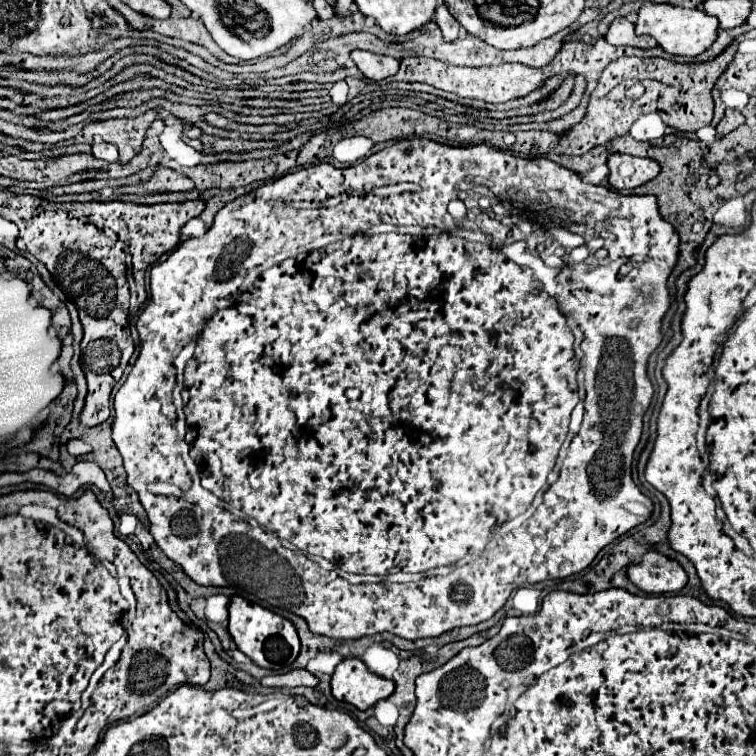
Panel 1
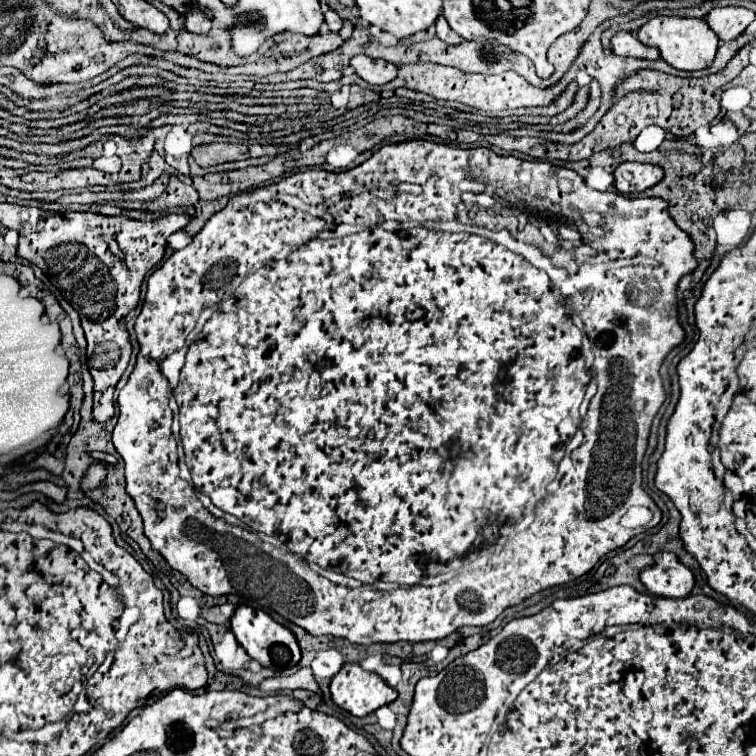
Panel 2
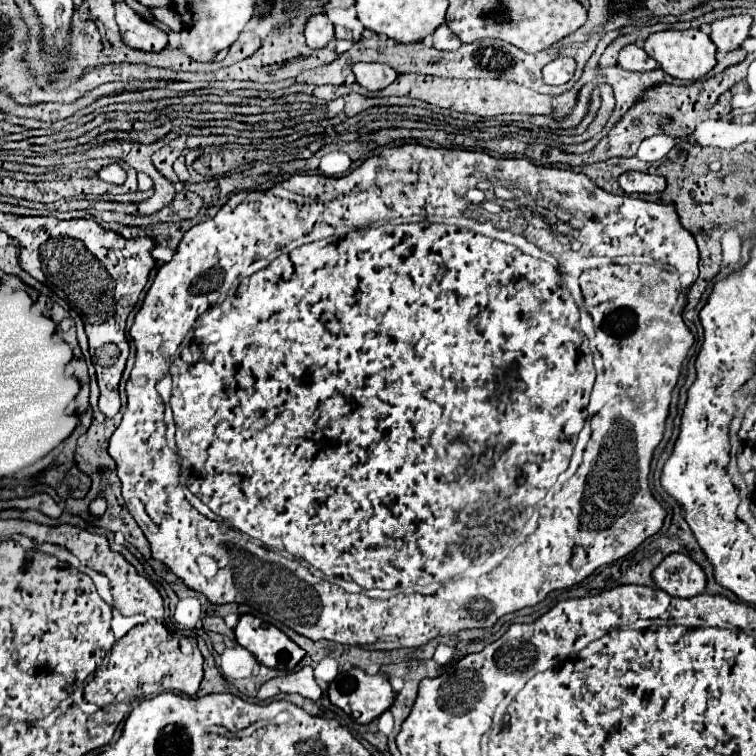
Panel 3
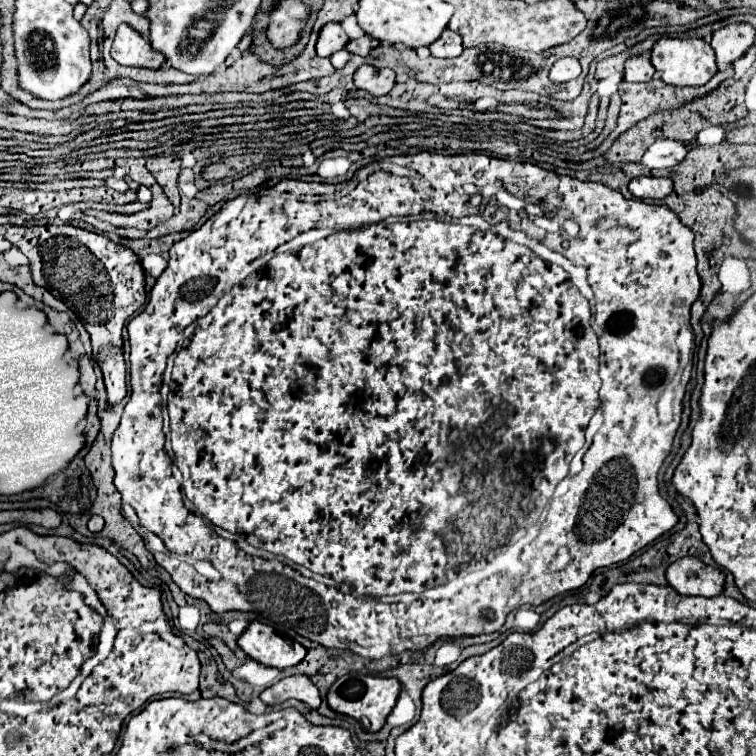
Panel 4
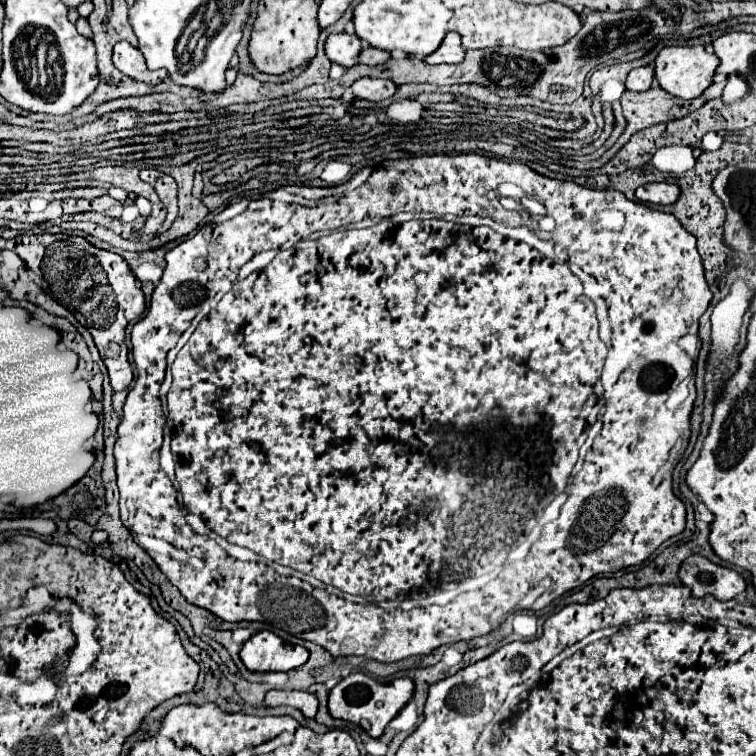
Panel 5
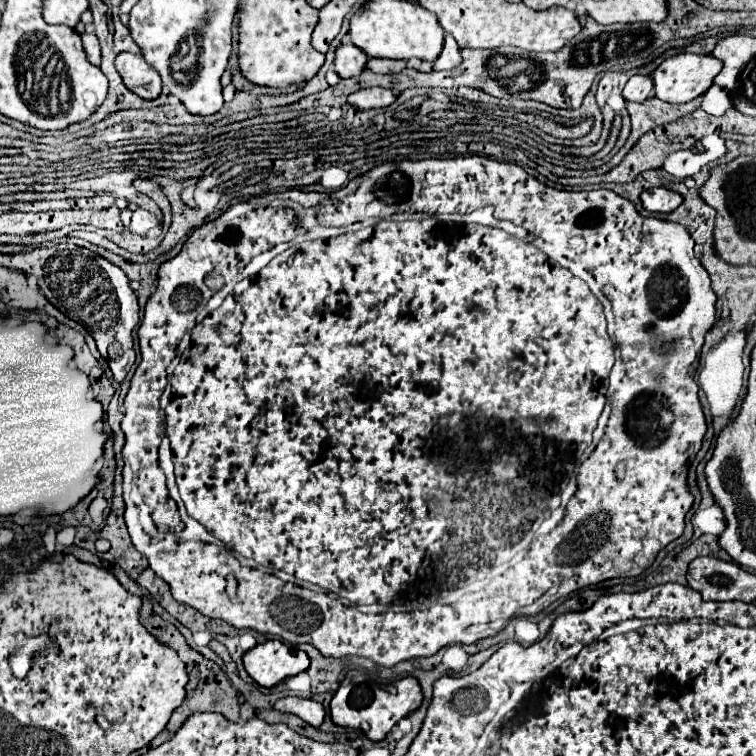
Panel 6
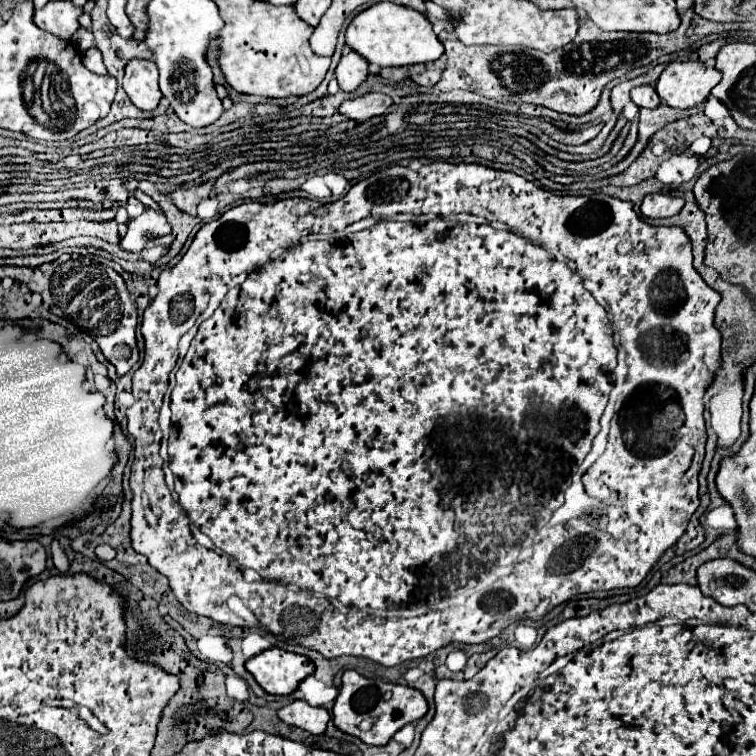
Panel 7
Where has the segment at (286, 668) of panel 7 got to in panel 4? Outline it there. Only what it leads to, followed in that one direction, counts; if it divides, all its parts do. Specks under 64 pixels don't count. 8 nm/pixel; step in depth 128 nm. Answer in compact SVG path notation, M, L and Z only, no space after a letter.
M256 620L238 638L238 646L248 658L274 668L296 666L306 656L306 648L302 644L294 640L284 640L274 632L272 626L266 626Z

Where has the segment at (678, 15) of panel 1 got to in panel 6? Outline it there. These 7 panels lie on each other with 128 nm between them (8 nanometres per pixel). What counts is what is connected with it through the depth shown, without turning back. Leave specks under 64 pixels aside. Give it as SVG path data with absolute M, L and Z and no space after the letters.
M676 54L666 58L656 72L654 78L654 96L670 102L684 104L702 96L722 70L720 60L714 56L700 54Z

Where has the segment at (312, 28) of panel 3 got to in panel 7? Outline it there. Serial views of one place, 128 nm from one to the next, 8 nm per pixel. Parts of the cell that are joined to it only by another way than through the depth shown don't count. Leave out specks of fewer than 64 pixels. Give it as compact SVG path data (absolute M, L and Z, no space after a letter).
M344 48L334 74L340 90L354 92L368 76L368 62L362 56L356 56L356 52L350 52L350 48Z

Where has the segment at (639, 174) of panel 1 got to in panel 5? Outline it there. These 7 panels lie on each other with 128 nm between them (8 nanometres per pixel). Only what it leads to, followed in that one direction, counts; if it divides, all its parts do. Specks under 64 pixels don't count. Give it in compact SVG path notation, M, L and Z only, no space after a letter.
M660 182L660 184L644 184L636 190L636 198L642 204L674 204L680 196L680 188L672 182Z

